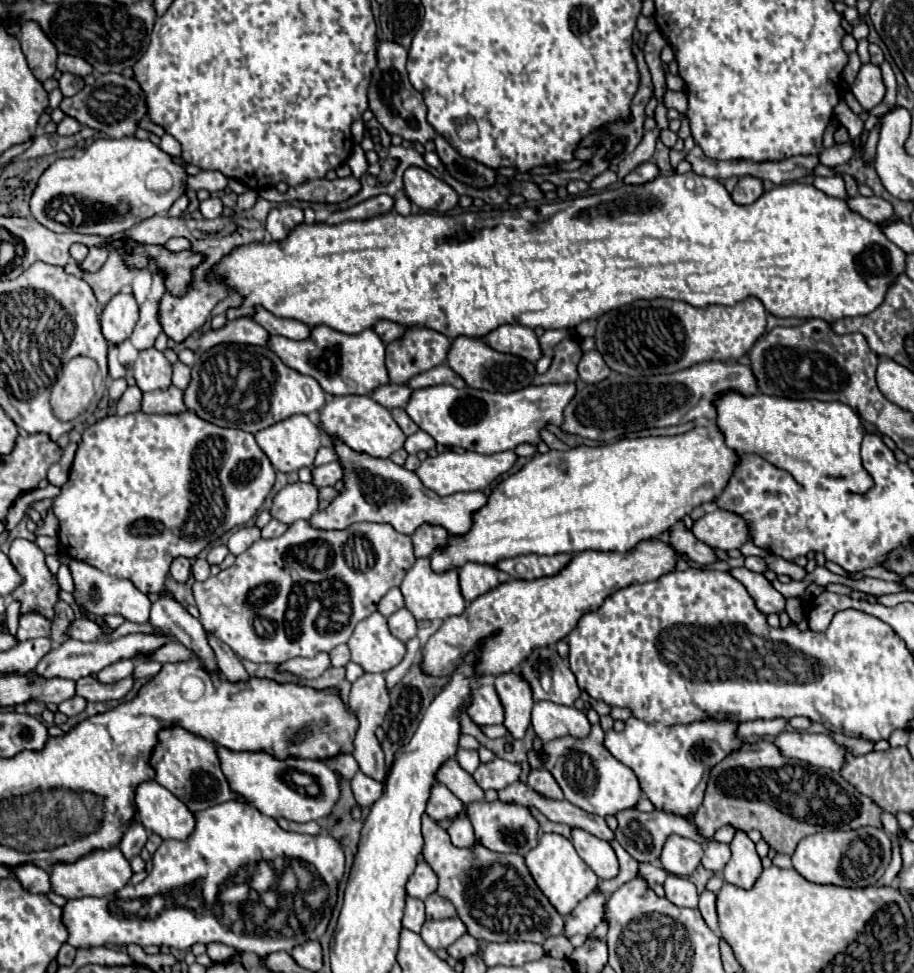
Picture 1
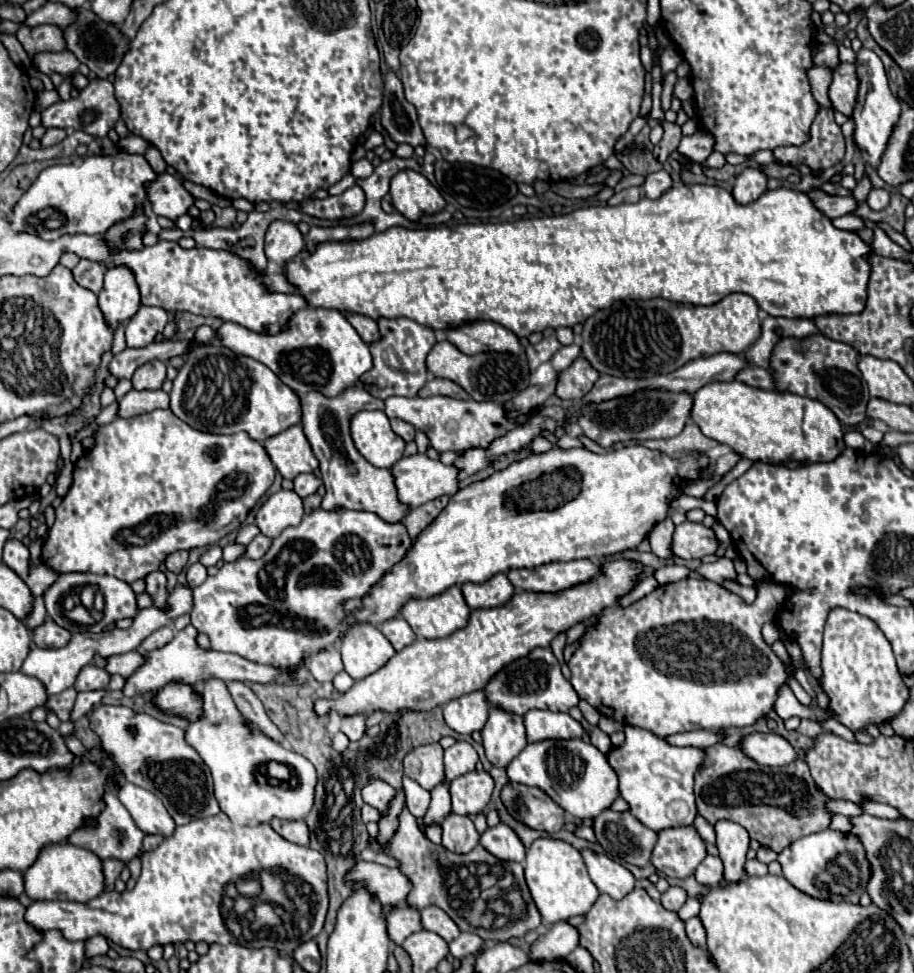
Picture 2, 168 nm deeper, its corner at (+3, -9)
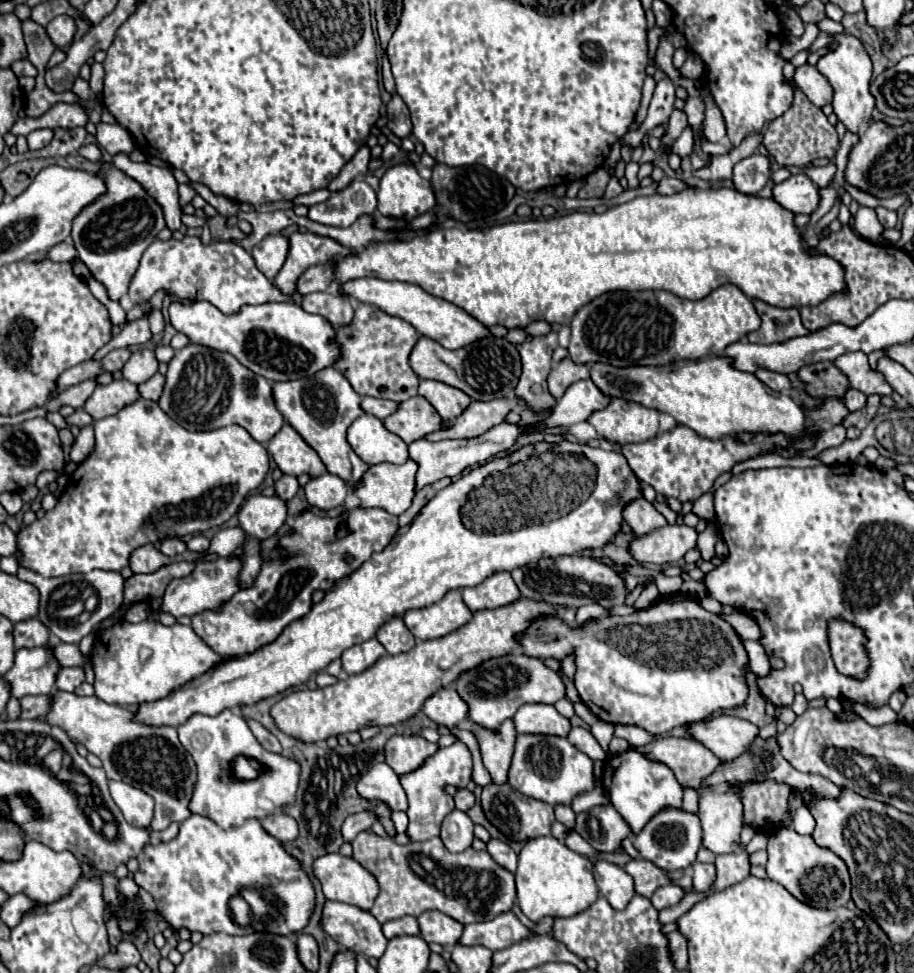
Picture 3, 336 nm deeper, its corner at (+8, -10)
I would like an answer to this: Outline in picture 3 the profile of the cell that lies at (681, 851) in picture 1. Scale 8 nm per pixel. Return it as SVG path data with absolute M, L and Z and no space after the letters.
M664 809L650 819L650 823L634 837L634 847L640 857L656 863L664 871L686 869L696 861L696 853L702 847L702 827L700 819L682 809Z

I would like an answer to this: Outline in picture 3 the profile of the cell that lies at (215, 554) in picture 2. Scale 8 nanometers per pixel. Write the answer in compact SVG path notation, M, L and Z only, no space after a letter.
M196 535L188 541L188 551L192 553L206 553L210 549L210 541L204 535Z

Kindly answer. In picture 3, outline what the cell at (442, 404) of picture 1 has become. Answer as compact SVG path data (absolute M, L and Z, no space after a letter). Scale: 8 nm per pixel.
M362 397L362 409L368 415L374 415L378 419L386 419L388 415L392 415L392 411L396 411L396 407L400 407L400 403L392 403L390 399L372 399L372 397Z

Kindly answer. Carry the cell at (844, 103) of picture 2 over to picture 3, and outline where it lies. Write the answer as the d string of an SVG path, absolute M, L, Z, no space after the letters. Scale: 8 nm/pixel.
M814 65L798 67L794 73L794 83L816 107L832 103L832 85L828 83L828 79L824 79L824 75L820 75L820 71L816 71Z

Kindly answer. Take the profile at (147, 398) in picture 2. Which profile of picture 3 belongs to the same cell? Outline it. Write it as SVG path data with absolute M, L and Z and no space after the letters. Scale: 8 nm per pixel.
M122 379L122 381L112 381L110 385L98 385L92 397L86 401L84 409L94 419L104 419L108 415L116 415L126 405L136 403L136 399L140 399L138 387Z

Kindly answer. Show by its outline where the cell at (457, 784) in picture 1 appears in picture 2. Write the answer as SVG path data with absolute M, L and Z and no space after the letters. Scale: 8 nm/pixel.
M441 744L417 746L403 758L403 774L413 778L425 790L431 790L443 778L443 748Z

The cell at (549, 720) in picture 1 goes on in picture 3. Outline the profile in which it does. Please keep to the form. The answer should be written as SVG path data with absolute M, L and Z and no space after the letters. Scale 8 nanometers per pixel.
M522 705L512 717L518 733L534 733L534 735L558 735L566 737L570 731L570 721L562 717L552 705Z

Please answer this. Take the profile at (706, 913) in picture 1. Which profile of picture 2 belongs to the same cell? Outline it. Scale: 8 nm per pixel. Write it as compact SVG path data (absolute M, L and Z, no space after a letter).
M691 918L685 922L685 932L691 940L693 946L697 948L705 948L705 928L701 926L701 920L699 918Z

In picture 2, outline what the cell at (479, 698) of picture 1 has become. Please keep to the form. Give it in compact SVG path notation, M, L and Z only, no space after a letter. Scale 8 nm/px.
M475 690L471 694L459 696L445 704L443 718L449 728L459 734L471 734L485 726L485 718L489 714L489 704L485 702L485 694Z

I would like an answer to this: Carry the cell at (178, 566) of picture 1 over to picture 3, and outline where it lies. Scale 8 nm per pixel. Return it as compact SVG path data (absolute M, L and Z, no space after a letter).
M164 539L160 543L160 551L166 555L166 557L176 557L176 555L182 555L186 551L186 545L180 541L180 539Z

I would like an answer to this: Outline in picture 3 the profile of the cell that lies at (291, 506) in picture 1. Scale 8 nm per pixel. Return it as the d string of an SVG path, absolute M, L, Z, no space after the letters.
M252 495L238 511L238 519L248 537L268 539L268 535L276 535L280 523L288 519L288 507L282 499L276 499L276 495Z

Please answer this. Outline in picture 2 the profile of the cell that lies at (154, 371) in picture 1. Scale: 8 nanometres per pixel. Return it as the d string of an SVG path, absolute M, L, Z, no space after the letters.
M153 360L139 366L131 378L135 390L157 390L165 380L165 362Z

